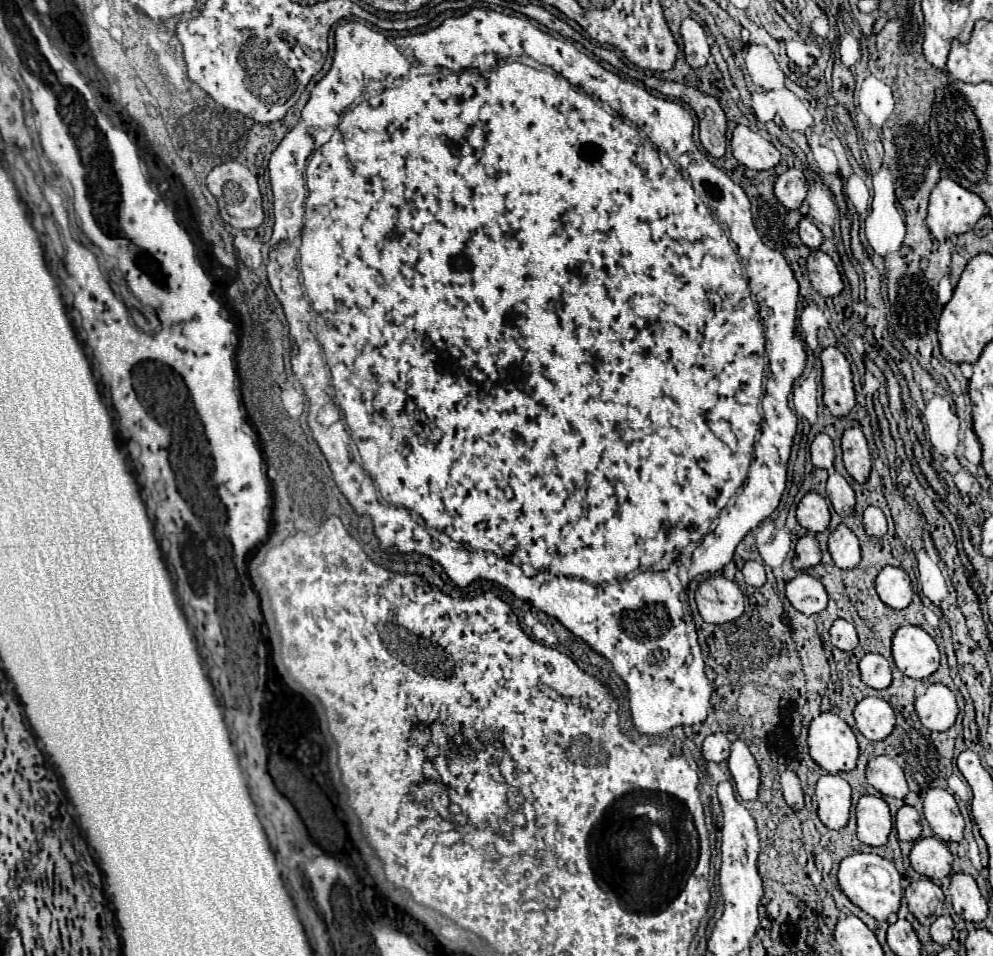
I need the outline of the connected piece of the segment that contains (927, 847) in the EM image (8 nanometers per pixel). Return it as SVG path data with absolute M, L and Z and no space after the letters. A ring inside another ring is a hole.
M936 837L916 841L908 859L910 859L910 867L928 879L938 881L950 875L952 853L948 851L946 843Z

